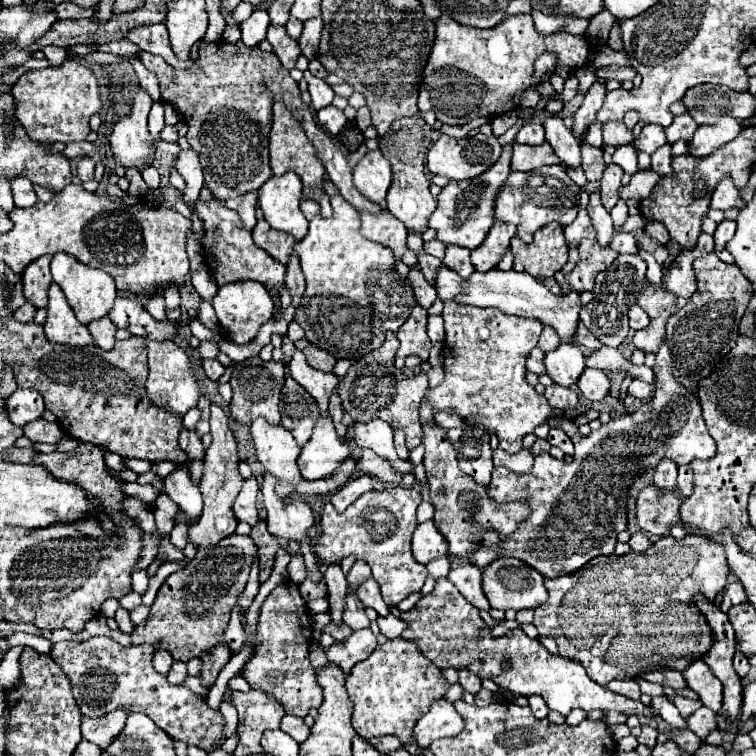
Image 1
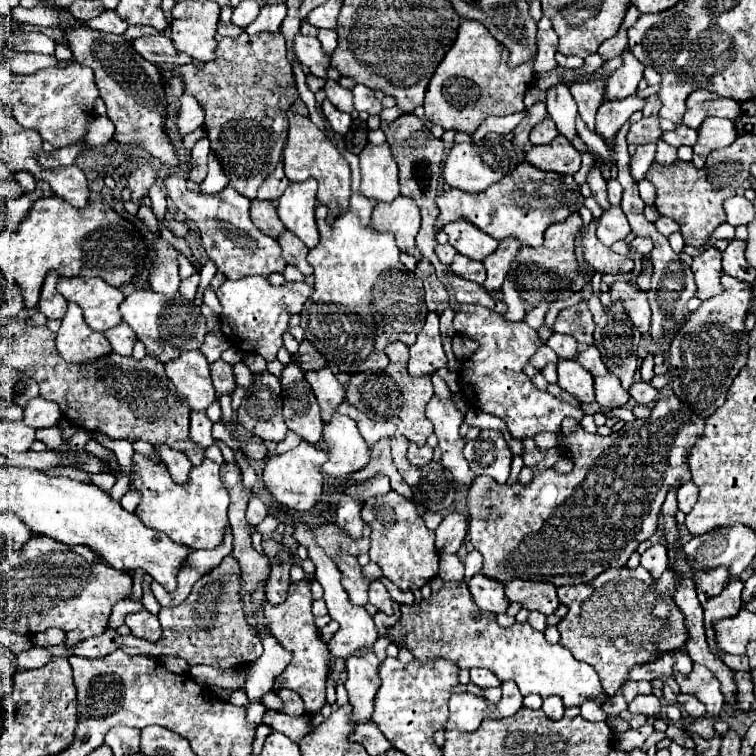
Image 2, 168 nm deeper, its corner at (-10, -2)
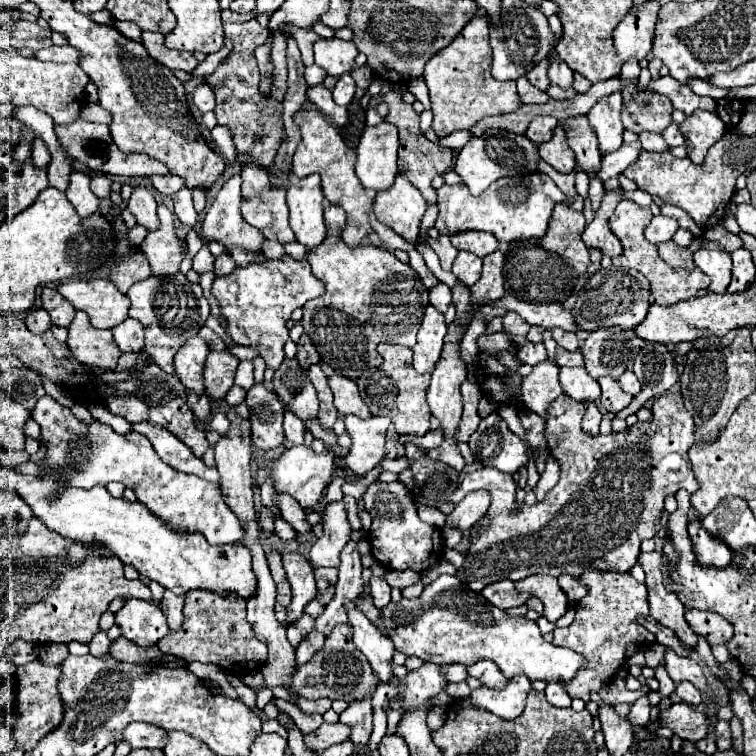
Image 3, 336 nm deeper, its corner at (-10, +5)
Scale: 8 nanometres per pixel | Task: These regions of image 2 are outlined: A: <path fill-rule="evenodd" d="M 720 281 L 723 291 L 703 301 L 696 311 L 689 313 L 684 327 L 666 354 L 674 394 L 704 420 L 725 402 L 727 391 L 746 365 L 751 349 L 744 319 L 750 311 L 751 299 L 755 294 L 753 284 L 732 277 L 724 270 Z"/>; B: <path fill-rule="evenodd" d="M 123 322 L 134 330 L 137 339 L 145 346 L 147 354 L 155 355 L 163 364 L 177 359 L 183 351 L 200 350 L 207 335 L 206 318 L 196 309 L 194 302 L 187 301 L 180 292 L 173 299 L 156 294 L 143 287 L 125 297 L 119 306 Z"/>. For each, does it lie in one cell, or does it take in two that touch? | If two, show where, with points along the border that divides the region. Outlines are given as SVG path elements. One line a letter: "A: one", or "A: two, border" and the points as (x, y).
A: one
B: one

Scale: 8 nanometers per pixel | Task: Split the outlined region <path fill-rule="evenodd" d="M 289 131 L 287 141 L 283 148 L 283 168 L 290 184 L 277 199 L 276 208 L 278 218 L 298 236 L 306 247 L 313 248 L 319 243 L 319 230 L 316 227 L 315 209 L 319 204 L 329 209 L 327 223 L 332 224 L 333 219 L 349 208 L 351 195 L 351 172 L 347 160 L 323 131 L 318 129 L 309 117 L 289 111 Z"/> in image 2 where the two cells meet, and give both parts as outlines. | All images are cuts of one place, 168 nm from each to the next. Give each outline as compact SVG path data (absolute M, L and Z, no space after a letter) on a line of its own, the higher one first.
M289 111L289 131L287 141L283 148L283 168L286 178L291 182L316 179L317 202L329 209L327 223L332 224L333 219L349 208L351 195L351 172L347 160L323 131L318 129L309 117Z
M313 178L290 182L276 202L278 218L286 230L292 231L309 248L316 247L320 238L314 219L318 205L317 187Z

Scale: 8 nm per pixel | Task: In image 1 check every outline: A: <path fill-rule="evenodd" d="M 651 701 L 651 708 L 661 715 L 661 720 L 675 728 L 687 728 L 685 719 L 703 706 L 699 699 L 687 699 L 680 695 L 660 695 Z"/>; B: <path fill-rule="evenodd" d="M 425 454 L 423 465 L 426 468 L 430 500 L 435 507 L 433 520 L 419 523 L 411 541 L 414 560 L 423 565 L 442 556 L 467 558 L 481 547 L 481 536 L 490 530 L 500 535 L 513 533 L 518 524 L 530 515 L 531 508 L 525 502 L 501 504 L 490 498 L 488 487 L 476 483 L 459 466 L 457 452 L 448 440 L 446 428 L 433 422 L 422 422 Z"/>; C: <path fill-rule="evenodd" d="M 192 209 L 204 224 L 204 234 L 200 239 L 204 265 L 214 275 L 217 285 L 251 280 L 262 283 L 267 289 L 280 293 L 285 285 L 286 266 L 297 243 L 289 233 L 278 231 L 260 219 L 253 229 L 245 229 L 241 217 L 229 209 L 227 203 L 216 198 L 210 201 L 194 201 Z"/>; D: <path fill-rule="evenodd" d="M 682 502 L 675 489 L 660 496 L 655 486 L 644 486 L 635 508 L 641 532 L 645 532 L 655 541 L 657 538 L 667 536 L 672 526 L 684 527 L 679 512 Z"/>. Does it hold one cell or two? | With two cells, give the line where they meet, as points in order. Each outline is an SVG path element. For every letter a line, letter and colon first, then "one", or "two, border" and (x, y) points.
A: two, border (667, 697), (675, 708), (684, 719)
B: two, border (433, 519), (435, 527), (446, 541), (446, 552), (448, 554)
C: two, border (251, 230), (253, 241), (276, 260), (284, 264)
D: one

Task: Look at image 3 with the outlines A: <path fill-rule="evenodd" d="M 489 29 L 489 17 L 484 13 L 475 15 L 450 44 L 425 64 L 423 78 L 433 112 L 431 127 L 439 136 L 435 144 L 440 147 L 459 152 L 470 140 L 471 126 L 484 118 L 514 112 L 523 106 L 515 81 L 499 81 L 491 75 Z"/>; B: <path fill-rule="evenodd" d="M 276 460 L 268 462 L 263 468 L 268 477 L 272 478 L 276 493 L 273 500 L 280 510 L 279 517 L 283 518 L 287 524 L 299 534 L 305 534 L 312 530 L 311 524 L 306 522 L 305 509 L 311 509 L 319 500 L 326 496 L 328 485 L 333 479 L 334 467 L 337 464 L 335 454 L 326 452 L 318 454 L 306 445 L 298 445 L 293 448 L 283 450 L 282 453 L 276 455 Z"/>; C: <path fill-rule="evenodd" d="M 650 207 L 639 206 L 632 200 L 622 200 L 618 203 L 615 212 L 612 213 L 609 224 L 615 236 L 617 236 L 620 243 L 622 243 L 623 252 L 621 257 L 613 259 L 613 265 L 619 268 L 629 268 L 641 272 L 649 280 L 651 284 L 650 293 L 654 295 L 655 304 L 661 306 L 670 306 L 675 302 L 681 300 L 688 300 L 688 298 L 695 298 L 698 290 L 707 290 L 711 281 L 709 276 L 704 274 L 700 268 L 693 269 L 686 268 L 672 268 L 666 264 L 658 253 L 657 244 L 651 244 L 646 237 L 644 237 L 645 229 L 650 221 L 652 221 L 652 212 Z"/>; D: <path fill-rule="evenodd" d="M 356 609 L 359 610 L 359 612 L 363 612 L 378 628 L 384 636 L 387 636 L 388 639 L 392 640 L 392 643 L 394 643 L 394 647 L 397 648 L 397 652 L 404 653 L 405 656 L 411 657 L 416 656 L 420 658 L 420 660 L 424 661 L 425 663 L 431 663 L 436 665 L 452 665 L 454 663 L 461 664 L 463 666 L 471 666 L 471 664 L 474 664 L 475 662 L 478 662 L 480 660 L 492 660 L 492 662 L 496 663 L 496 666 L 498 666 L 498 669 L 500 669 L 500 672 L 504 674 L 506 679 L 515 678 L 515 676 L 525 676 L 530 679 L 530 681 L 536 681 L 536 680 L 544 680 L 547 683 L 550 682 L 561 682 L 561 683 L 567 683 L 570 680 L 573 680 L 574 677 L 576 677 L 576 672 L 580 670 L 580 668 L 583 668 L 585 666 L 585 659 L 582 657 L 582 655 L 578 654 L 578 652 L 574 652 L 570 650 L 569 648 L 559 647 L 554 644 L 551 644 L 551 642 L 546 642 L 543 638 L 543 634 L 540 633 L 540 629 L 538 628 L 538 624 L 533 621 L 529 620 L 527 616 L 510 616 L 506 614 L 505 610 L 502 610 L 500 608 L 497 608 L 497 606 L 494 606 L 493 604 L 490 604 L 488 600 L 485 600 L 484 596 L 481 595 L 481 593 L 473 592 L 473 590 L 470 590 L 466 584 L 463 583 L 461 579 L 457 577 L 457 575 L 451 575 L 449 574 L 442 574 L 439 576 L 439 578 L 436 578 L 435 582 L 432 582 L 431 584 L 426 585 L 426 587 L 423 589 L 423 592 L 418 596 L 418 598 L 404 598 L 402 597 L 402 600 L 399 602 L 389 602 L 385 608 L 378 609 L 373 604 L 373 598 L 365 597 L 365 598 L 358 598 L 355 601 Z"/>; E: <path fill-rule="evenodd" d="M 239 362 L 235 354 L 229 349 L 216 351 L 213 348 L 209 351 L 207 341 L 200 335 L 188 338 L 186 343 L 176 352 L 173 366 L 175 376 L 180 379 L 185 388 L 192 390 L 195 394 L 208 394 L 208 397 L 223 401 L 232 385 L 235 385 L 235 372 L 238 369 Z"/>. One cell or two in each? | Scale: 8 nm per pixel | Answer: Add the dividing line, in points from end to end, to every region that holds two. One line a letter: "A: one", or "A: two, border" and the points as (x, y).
A: two, border (468, 130), (457, 130), (439, 137)
B: two, border (276, 493), (286, 492), (304, 509)
C: one
D: one
E: two, border (209, 351), (202, 372), (205, 392)

